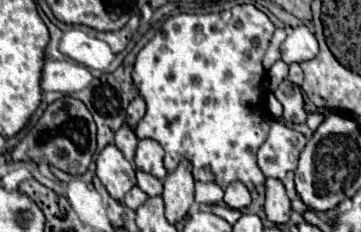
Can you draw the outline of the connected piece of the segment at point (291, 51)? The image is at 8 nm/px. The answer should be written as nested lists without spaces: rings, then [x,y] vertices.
[[[298,26],[290,30],[280,50],[282,50],[282,60],[286,64],[292,64],[292,62],[300,64],[304,60],[312,60],[318,54],[318,42],[306,26]]]

